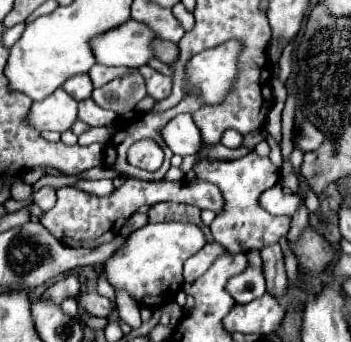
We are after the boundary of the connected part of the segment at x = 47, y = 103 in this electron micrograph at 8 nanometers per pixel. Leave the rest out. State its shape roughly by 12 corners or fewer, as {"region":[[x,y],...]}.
{"region":[[61,87],[35,101],[25,121],[35,131],[67,131],[77,101]]}

